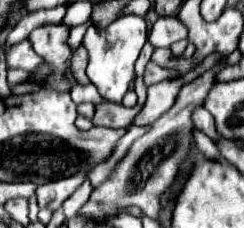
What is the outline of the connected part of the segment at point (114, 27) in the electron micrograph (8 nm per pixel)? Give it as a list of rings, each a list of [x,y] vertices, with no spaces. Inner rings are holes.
[[[124,16],[100,30],[96,30],[96,26],[88,28],[82,42],[84,48],[88,50],[86,74],[108,102],[122,102],[122,96],[126,94],[128,84],[134,76],[134,62],[146,40],[148,40],[148,26],[144,20],[140,20],[140,16]]]

